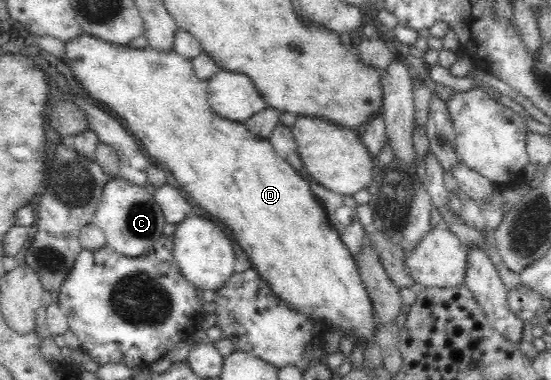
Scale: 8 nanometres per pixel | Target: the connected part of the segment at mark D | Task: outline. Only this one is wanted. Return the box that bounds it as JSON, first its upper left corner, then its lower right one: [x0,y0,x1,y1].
[64,33,377,340]

